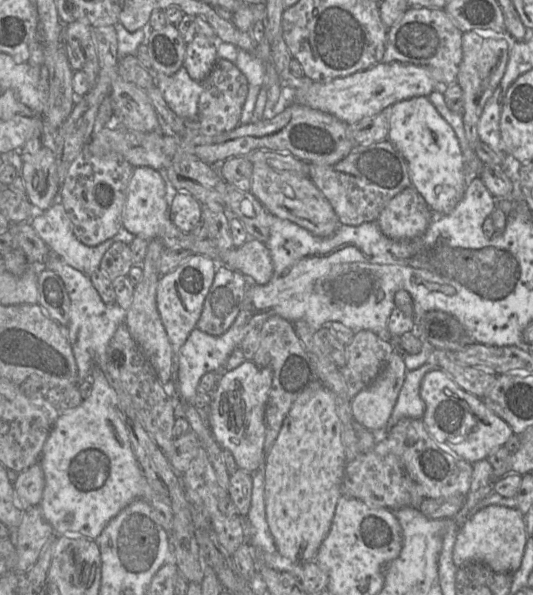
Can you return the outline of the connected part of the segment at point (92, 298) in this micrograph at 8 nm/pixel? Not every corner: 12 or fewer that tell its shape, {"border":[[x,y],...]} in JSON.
{"border":[[50,253],[70,298],[67,338],[80,380],[107,376],[107,347],[126,311],[90,276]]}

